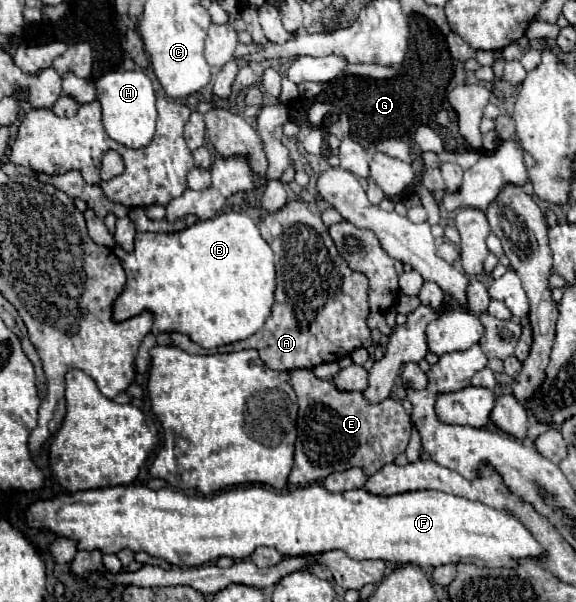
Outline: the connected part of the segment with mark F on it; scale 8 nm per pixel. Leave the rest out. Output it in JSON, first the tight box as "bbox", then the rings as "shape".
{"bbox":[24,483,544,567],"shape":[[[320,483],[286,493],[276,493],[268,485],[252,485],[212,497],[188,497],[166,487],[154,491],[146,485],[102,487],[38,499],[24,511],[24,521],[30,527],[74,539],[82,551],[132,549],[178,567],[200,567],[220,557],[246,559],[260,545],[274,547],[282,555],[342,549],[352,559],[382,559],[418,567],[458,561],[478,567],[518,567],[518,559],[538,559],[544,553],[518,519],[480,501],[444,491],[370,495],[366,489],[352,489],[330,493]]]}

